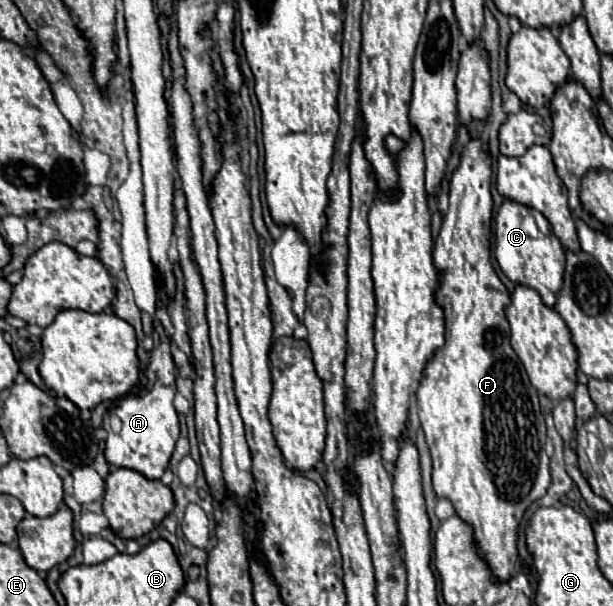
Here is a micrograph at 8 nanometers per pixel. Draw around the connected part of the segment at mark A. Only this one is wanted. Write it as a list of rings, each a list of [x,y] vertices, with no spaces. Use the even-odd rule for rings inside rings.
[[[157,328],[157,344],[151,350],[149,366],[145,370],[147,384],[141,392],[127,394],[119,404],[114,406],[110,413],[116,414],[118,431],[109,431],[105,442],[105,460],[117,468],[131,468],[143,474],[149,480],[157,480],[163,476],[169,458],[173,454],[175,442],[179,438],[179,418],[173,408],[175,396],[175,362],[169,348],[169,338]]]

